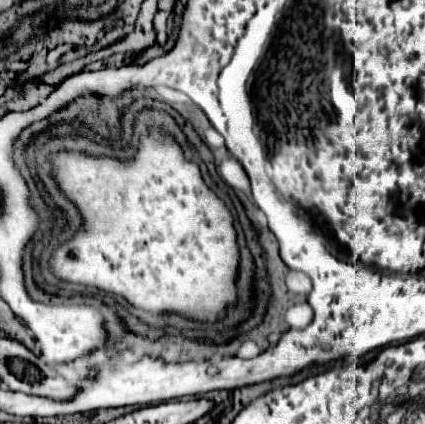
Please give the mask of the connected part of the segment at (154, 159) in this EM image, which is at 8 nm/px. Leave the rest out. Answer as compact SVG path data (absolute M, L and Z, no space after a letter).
M169 135L141 137L135 161L129 163L107 157L59 153L55 157L55 179L85 217L83 231L63 243L53 255L51 269L57 277L95 285L151 313L175 311L199 321L219 319L221 311L237 299L235 275L239 249L233 217L225 203L217 201L209 191L199 167L183 159L181 147L175 145Z

